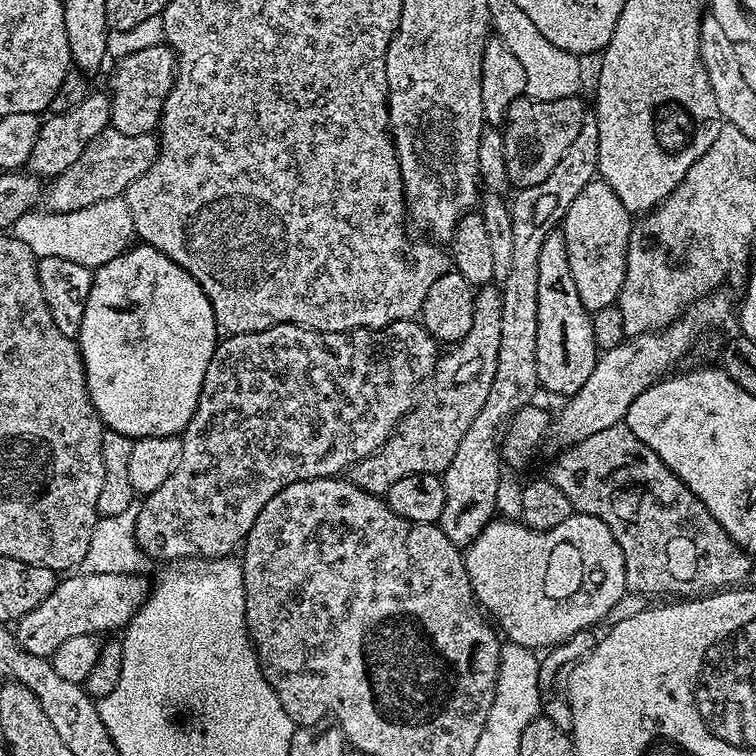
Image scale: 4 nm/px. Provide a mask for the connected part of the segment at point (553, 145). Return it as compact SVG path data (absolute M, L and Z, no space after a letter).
M579 95L558 98L556 101L521 98L515 100L510 106L506 123L502 128L509 185L515 186L517 189L538 186L538 182L542 182L546 178L546 174L550 174L550 170L554 170L554 166L558 166L558 162L562 162L562 154L566 154L566 150L574 142L574 138L578 138L578 132L582 130L586 119L584 104L580 99Z

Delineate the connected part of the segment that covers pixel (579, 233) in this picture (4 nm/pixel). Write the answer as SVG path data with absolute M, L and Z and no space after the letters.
M599 178L585 186L570 210L566 210L562 231L570 254L570 274L578 288L578 298L589 314L611 308L620 299L632 226L630 214L618 202L614 190Z

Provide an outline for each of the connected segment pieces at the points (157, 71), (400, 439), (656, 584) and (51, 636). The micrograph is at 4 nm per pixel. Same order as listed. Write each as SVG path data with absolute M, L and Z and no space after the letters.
M161 42L146 50L138 50L129 56L119 57L116 69L112 72L112 118L110 127L118 134L150 136L160 127L160 115L164 109L170 90L176 85L178 61L176 53Z
M484 286L475 293L473 302L473 322L470 332L451 350L448 357L443 357L442 364L448 368L456 368L457 380L449 388L444 388L437 398L436 404L424 404L412 409L390 434L388 441L372 456L366 457L350 469L350 479L362 490L383 497L398 482L398 478L410 478L410 474L443 474L450 462L454 462L454 454L458 454L458 446L462 438L466 438L466 430L470 430L470 422L478 418L478 410L486 406L486 394L490 394L490 382L494 382L494 370L498 362L498 342L502 334L502 314L500 313L500 292L492 286Z
M621 422L608 430L598 430L598 434L590 434L590 438L568 444L565 449L552 464L552 484L570 498L573 513L606 522L610 534L614 534L614 542L618 542L622 549L629 593L639 593L644 598L696 598L720 589L731 589L748 571L748 561L752 557L735 544L726 530L722 530L718 518L702 506L696 495L680 481L678 474L670 471L650 446L634 438L627 424Z
M78 572L64 579L61 579L49 596L37 608L30 610L14 624L14 635L17 643L27 652L37 654L51 654L62 646L70 638L79 636L96 636L100 632L112 634L117 630L123 629L136 616L136 611L142 607L148 598L150 591L149 585L144 585L134 574L123 572L111 572L110 574Z

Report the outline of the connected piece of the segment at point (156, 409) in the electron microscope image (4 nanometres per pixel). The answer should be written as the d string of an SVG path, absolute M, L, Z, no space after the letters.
M143 242L129 247L121 256L116 256L110 262L106 262L92 274L90 286L90 298L86 298L86 314L82 314L80 334L78 337L80 353L84 359L84 373L88 383L88 393L94 402L94 406L100 415L100 421L105 429L126 434L133 438L142 436L180 436L185 426L190 422L194 410L198 406L198 398L202 390L202 378L206 378L206 366L210 366L210 358L214 354L218 343L218 329L214 310L210 306L210 300L198 286L198 282L186 270L179 268L166 254L162 254L157 248Z

